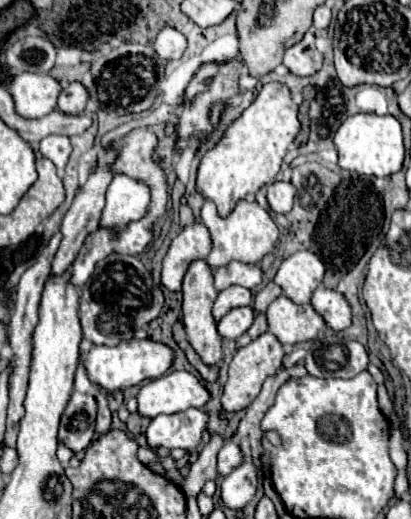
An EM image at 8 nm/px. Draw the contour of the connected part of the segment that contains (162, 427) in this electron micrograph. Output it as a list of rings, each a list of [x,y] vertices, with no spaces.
[[[188,408],[178,414],[160,414],[158,418],[152,418],[146,436],[150,448],[182,448],[182,450],[194,450],[200,440],[202,432],[206,430],[208,414],[198,408]]]

